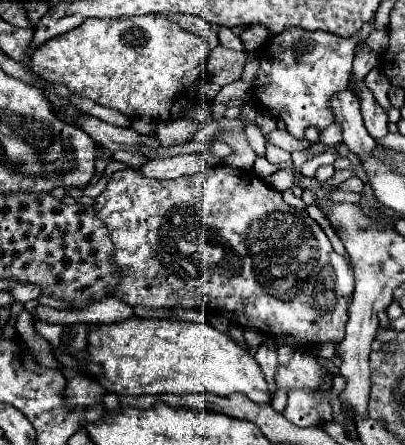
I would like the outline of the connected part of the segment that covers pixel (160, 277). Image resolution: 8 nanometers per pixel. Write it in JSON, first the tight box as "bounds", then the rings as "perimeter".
{"bounds":[94,164,354,346],"perimeter":[[[218,164],[212,166],[210,170],[200,170],[198,174],[192,176],[182,176],[176,180],[150,180],[144,178],[138,170],[126,168],[114,174],[114,178],[110,178],[106,190],[94,198],[94,210],[98,214],[98,218],[106,224],[110,240],[114,244],[112,250],[112,264],[116,266],[118,274],[120,274],[120,282],[114,288],[114,296],[124,300],[128,306],[146,306],[146,308],[174,308],[174,306],[182,306],[182,308],[208,308],[214,312],[220,312],[224,316],[228,316],[234,324],[238,324],[244,330],[256,330],[262,336],[290,336],[294,342],[302,342],[302,346],[318,346],[318,344],[338,344],[342,340],[344,334],[344,326],[346,326],[346,306],[350,302],[350,294],[354,292],[354,274],[352,268],[348,266],[348,262],[334,252],[328,236],[324,234],[324,230],[318,226],[316,220],[312,220],[308,216],[306,210],[294,208],[290,204],[286,204],[282,200],[282,194],[272,190],[262,178],[252,176],[252,172],[248,170],[238,170],[226,164]]]}

